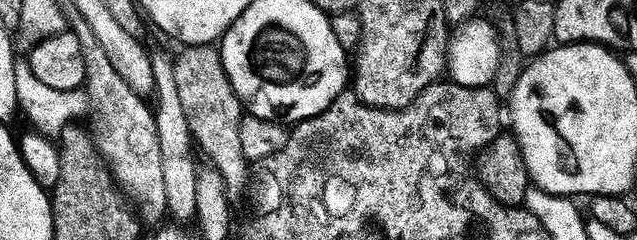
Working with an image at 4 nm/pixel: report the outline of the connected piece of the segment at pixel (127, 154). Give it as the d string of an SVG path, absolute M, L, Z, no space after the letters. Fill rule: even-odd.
M74 17L71 30L82 45L86 60L87 91L92 100L91 133L93 142L97 145L97 151L109 163L113 179L125 191L125 197L135 207L138 215L146 223L164 223L169 210L166 185L163 182L163 153L154 107L150 103L148 106L145 103L148 101L131 89L127 80L119 76L119 72L115 72L111 60L107 60L107 52L99 48L99 40L95 40L95 32L91 32L91 28L83 19Z

